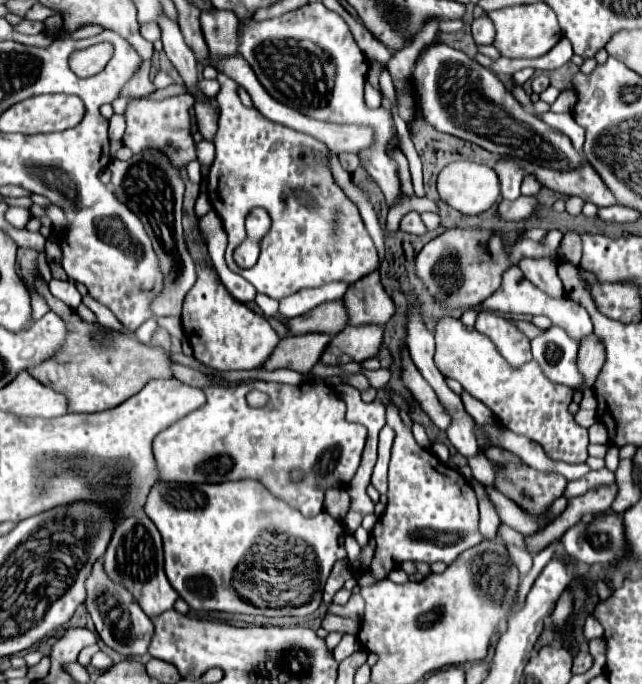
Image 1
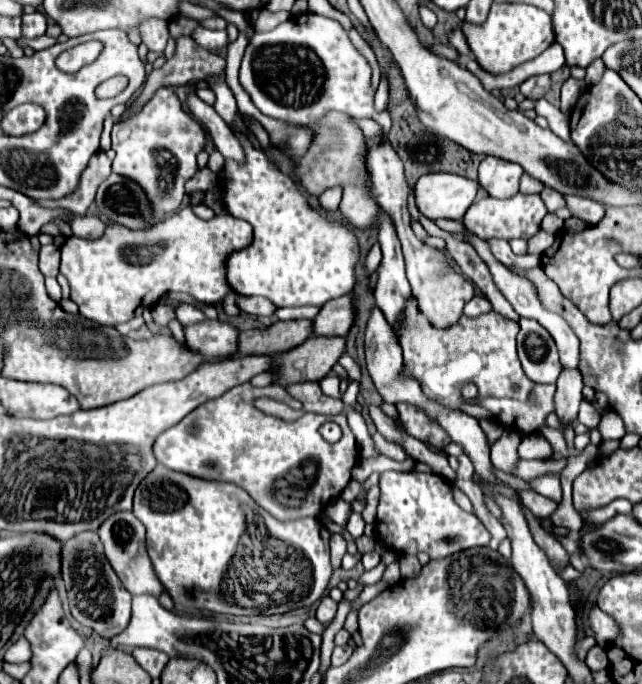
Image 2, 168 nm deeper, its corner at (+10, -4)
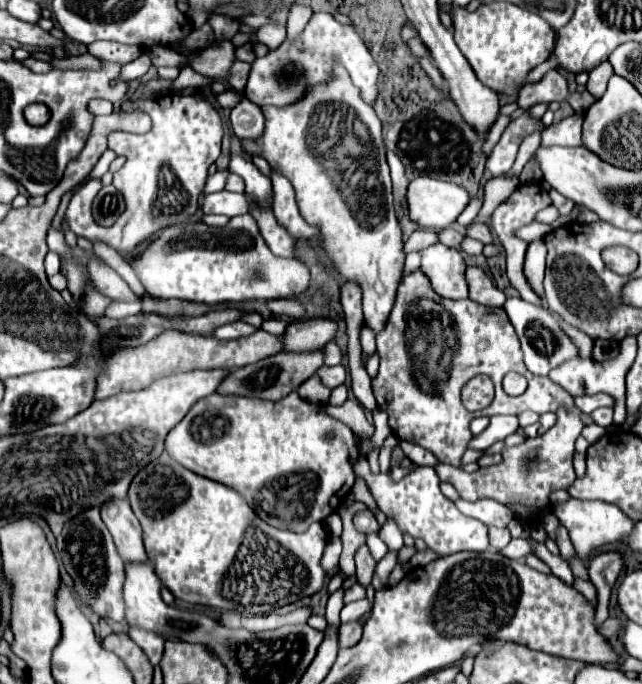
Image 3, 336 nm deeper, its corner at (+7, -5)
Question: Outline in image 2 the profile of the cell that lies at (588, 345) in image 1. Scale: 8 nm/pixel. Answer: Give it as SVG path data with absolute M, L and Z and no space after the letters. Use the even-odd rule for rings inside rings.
M562 370L558 382L556 382L556 414L562 424L576 422L578 406L582 402L582 374L578 370Z

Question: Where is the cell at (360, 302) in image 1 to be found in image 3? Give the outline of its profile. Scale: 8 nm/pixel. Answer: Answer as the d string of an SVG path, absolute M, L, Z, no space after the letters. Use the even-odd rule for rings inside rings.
M305 319L305 321L293 321L287 325L283 333L283 349L293 353L303 351L317 351L327 341L333 339L337 329L335 321L329 319Z

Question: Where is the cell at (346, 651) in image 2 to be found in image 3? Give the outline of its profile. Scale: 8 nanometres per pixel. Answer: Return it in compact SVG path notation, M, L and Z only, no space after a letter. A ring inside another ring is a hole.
M369 613L361 615L359 619L351 621L351 623L341 623L339 629L339 639L341 639L341 647L351 647L361 639L361 631L363 631L363 623L369 619Z

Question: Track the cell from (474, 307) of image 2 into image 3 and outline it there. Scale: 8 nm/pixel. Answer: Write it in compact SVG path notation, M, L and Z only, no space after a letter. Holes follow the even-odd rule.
M467 267L465 275L469 283L469 299L487 307L503 307L507 299L505 293L493 285L491 277L481 267Z

